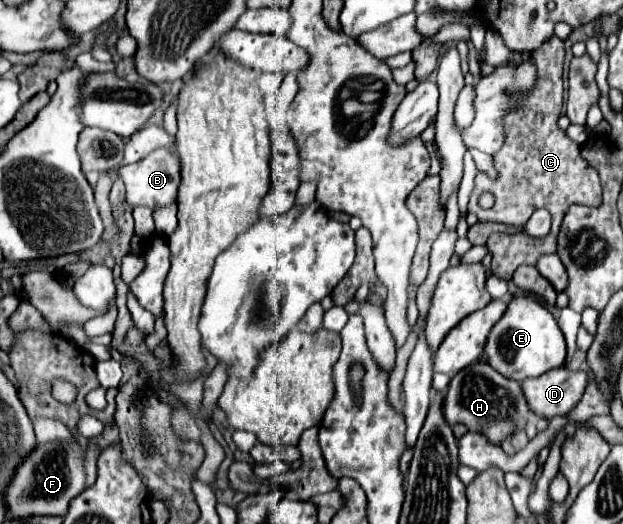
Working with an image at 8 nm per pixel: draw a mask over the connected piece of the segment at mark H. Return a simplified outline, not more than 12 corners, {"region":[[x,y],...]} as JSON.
{"region":[[476,361],[444,401],[462,423],[502,445],[532,411],[520,383]]}

